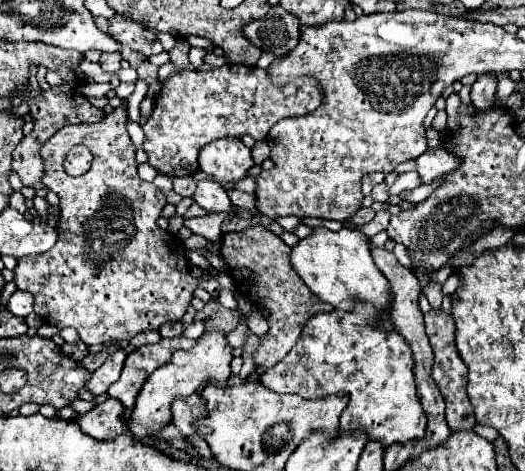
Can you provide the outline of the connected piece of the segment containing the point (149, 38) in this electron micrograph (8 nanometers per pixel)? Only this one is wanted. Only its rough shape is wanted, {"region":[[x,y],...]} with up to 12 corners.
{"region":[[121,16],[109,20],[109,34],[145,58],[163,52],[149,28]]}

